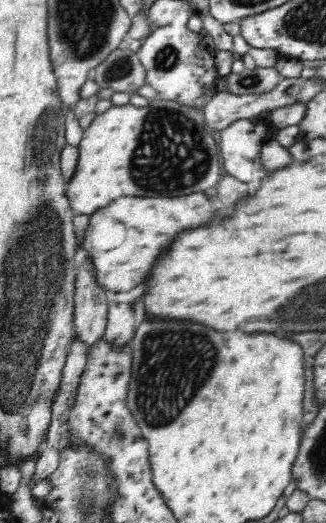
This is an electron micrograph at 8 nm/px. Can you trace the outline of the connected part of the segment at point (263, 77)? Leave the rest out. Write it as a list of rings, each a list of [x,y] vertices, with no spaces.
[[[256,67],[254,70],[244,69],[241,74],[232,74],[227,86],[229,93],[234,95],[260,95],[274,90],[282,77],[274,67]]]

